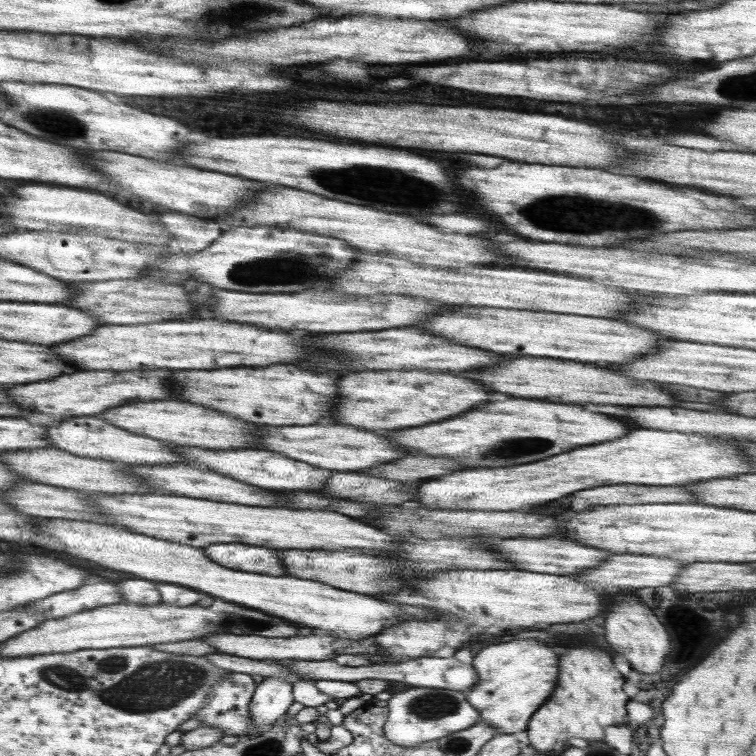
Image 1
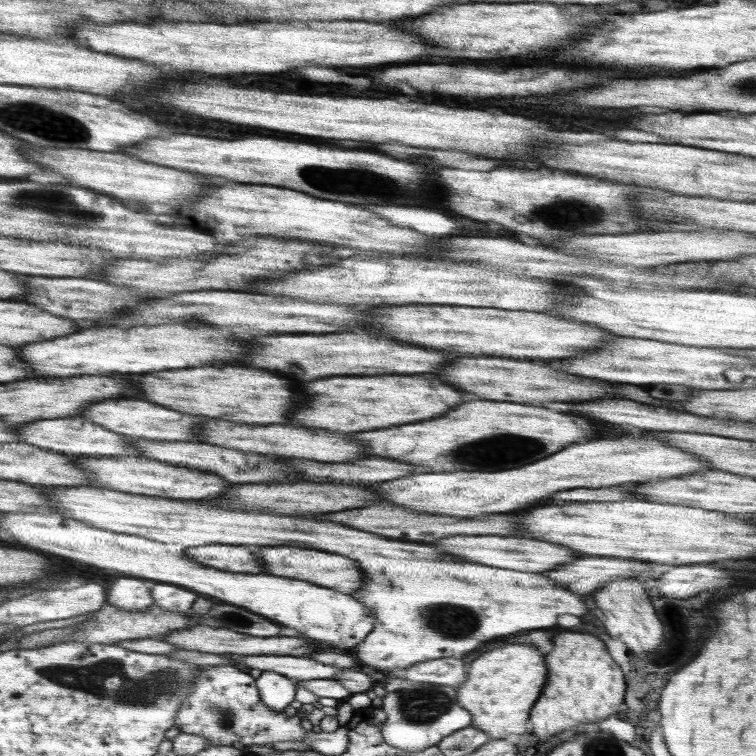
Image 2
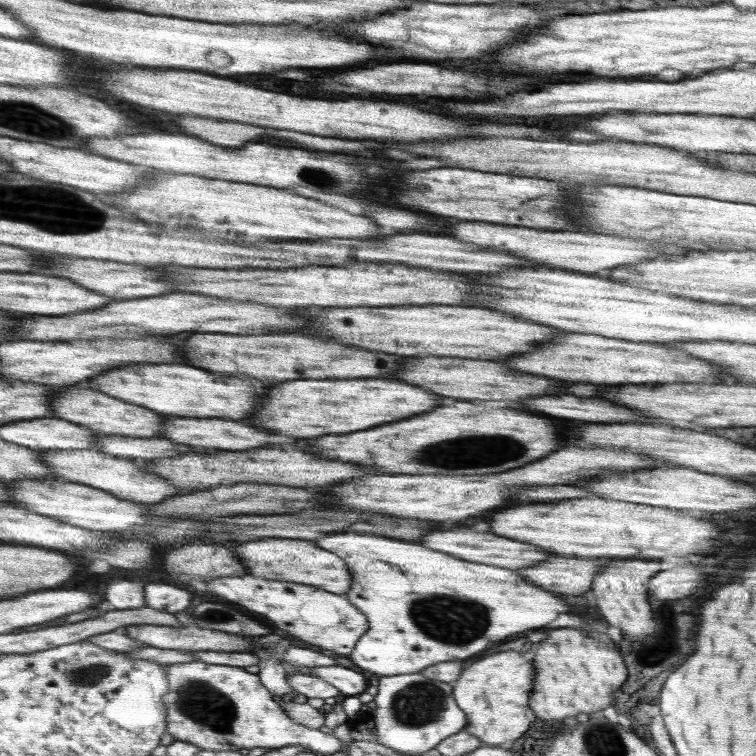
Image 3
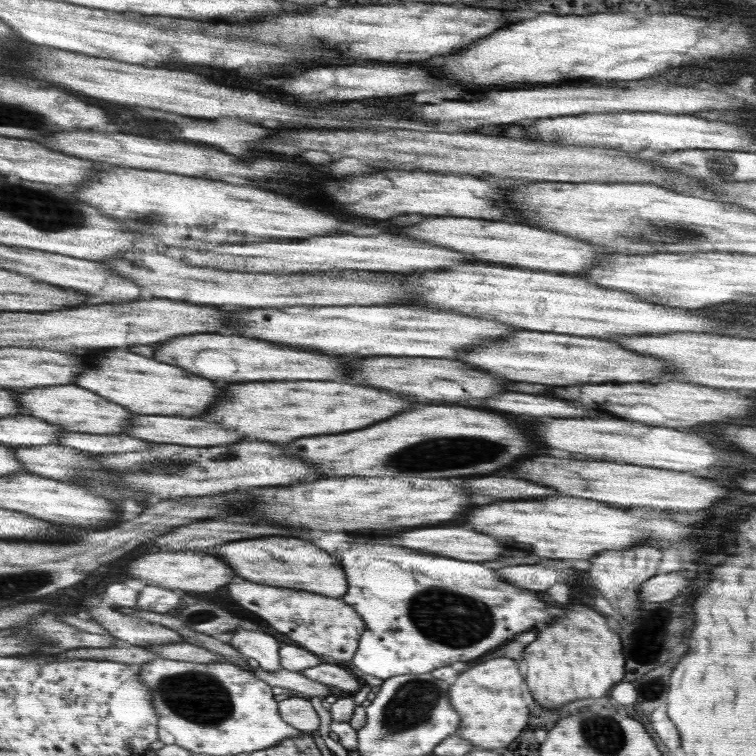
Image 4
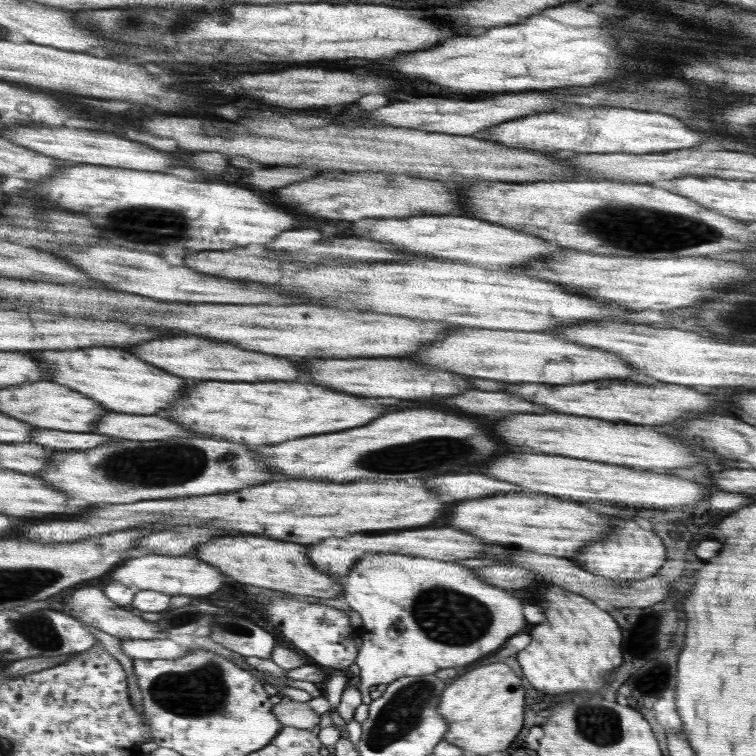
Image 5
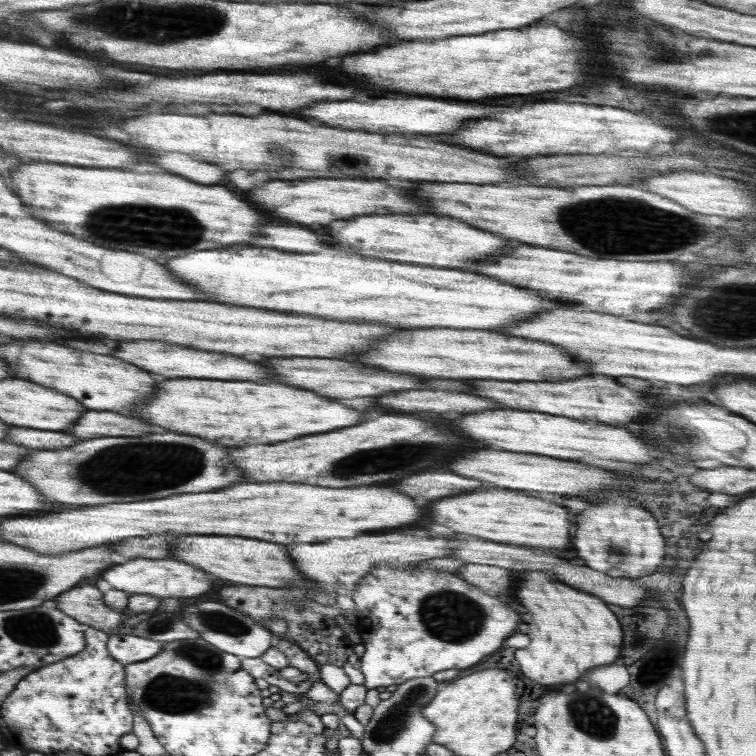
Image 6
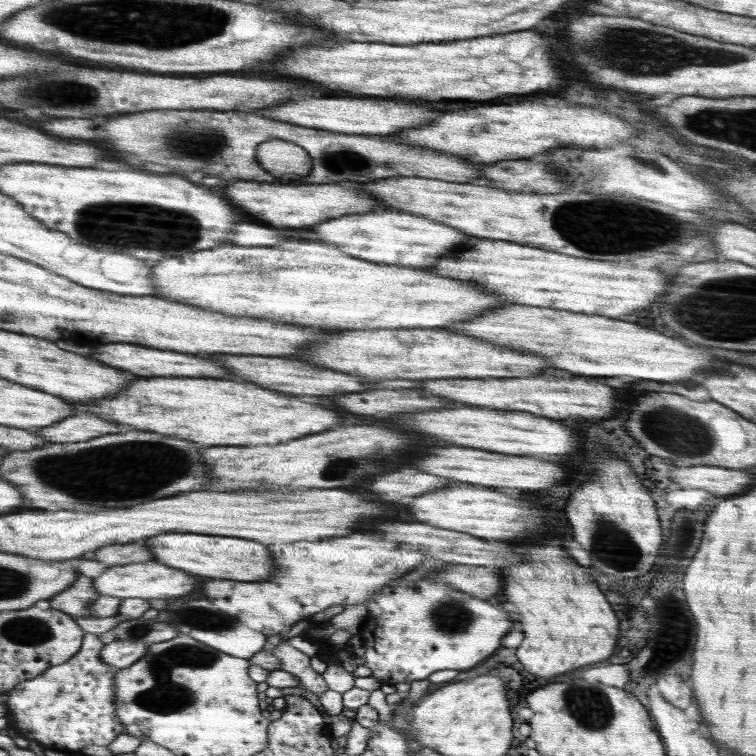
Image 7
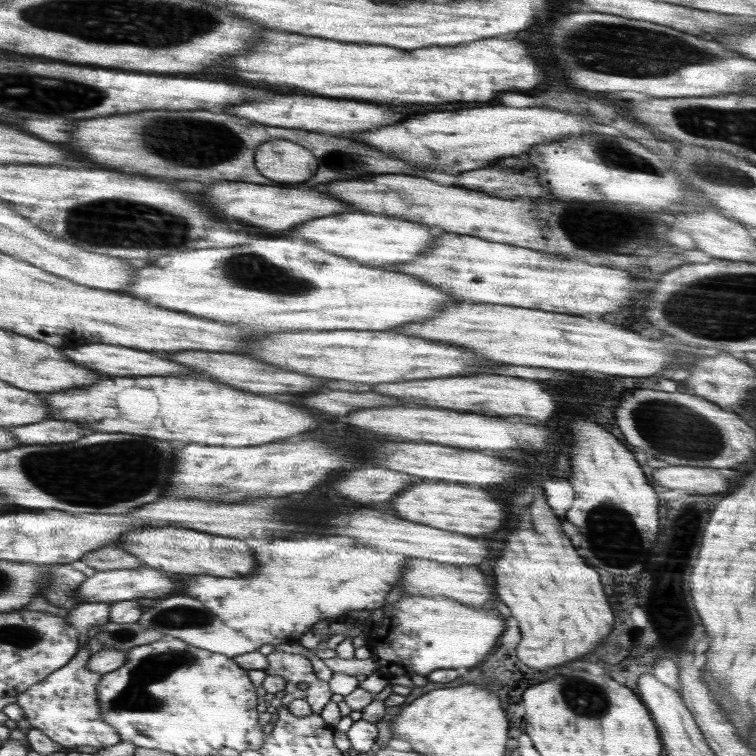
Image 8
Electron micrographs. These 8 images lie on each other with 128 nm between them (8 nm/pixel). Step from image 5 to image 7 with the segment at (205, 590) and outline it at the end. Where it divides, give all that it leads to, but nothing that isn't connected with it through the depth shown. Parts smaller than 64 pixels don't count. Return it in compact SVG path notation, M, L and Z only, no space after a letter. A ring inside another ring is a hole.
M136 562L136 564L126 564L126 566L114 566L108 568L104 574L94 578L94 586L100 594L110 594L118 598L174 598L174 596L184 596L196 588L196 584L202 578L186 574L182 570L174 570L172 566L160 564L160 562Z

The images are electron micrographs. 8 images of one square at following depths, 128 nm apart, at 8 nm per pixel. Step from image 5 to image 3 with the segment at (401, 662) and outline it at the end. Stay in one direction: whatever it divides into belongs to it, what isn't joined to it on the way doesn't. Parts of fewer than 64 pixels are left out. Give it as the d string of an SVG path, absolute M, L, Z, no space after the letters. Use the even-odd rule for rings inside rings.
M340 532L318 538L316 546L338 554L350 568L350 574L354 578L352 590L348 592L350 604L362 610L370 622L370 630L358 640L350 658L356 666L380 676L418 673L418 670L421 672L422 669L444 660L470 658L482 652L492 642L506 640L518 632L542 628L556 620L558 614L570 610L570 604L566 604L562 598L526 582L514 570L464 562L450 554L428 550L426 546L420 546L416 542L404 542L374 534Z

